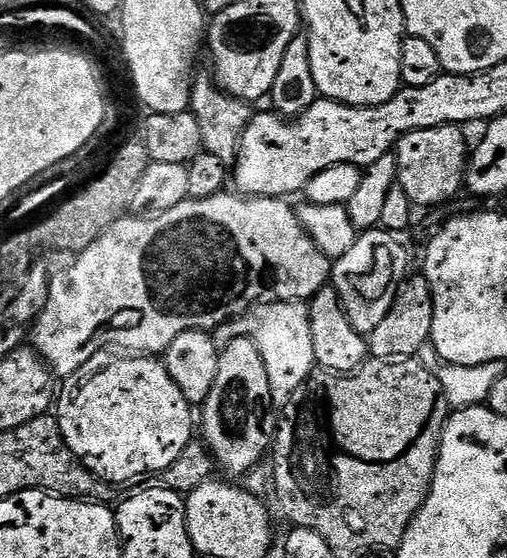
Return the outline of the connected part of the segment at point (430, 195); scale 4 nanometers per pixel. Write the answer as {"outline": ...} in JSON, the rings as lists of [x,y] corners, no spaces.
{"outline":[[[437,126],[424,128],[416,132],[408,132],[403,136],[396,147],[398,159],[397,186],[408,192],[408,200],[415,207],[438,206],[449,198],[457,199],[458,193],[463,193],[468,165],[468,146],[462,135],[463,127]]]}

